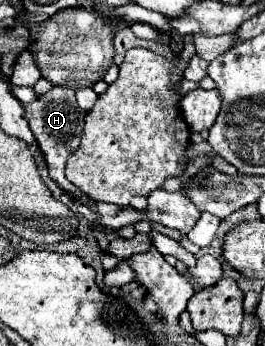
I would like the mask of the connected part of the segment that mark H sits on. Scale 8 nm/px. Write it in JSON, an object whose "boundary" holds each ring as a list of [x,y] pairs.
{"boundary":[[[53,87],[51,91],[39,95],[35,101],[23,105],[23,109],[25,109],[23,117],[29,121],[29,127],[37,139],[43,155],[45,155],[45,163],[49,167],[49,177],[63,191],[67,191],[71,195],[83,195],[65,177],[65,161],[79,147],[79,139],[81,139],[81,131],[83,131],[83,119],[85,119],[85,111],[75,101],[75,91],[67,89],[67,87]]]}

